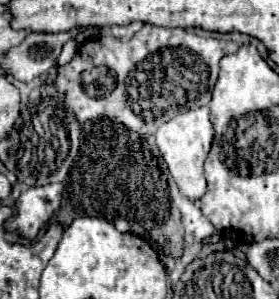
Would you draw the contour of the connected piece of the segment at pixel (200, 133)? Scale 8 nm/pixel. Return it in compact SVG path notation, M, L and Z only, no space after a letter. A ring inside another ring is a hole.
M210 101L209 105L201 105L199 109L175 115L171 121L163 123L155 133L157 147L169 167L169 173L173 175L181 193L193 201L201 199L201 195L207 189L205 175L203 175L203 163L205 163L205 157L207 157L207 153L211 149L211 141L213 141L213 125L209 121L209 106Z

